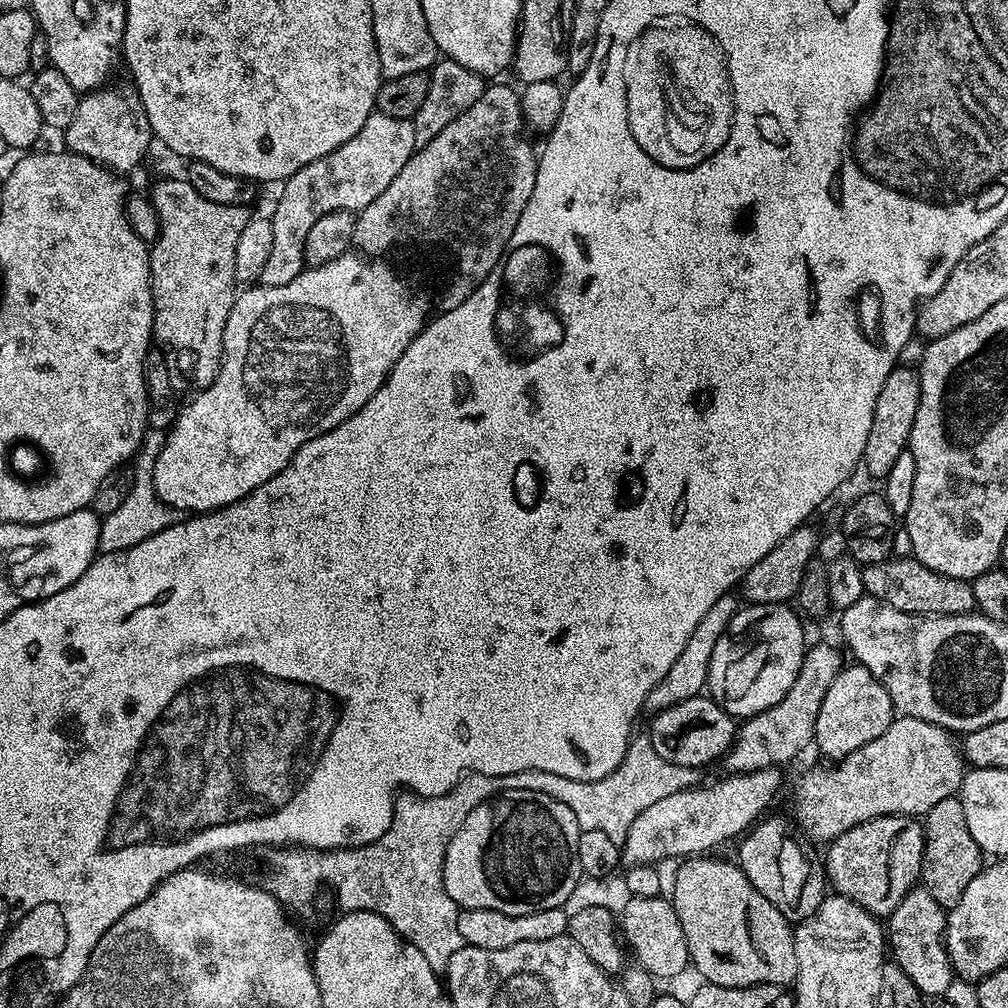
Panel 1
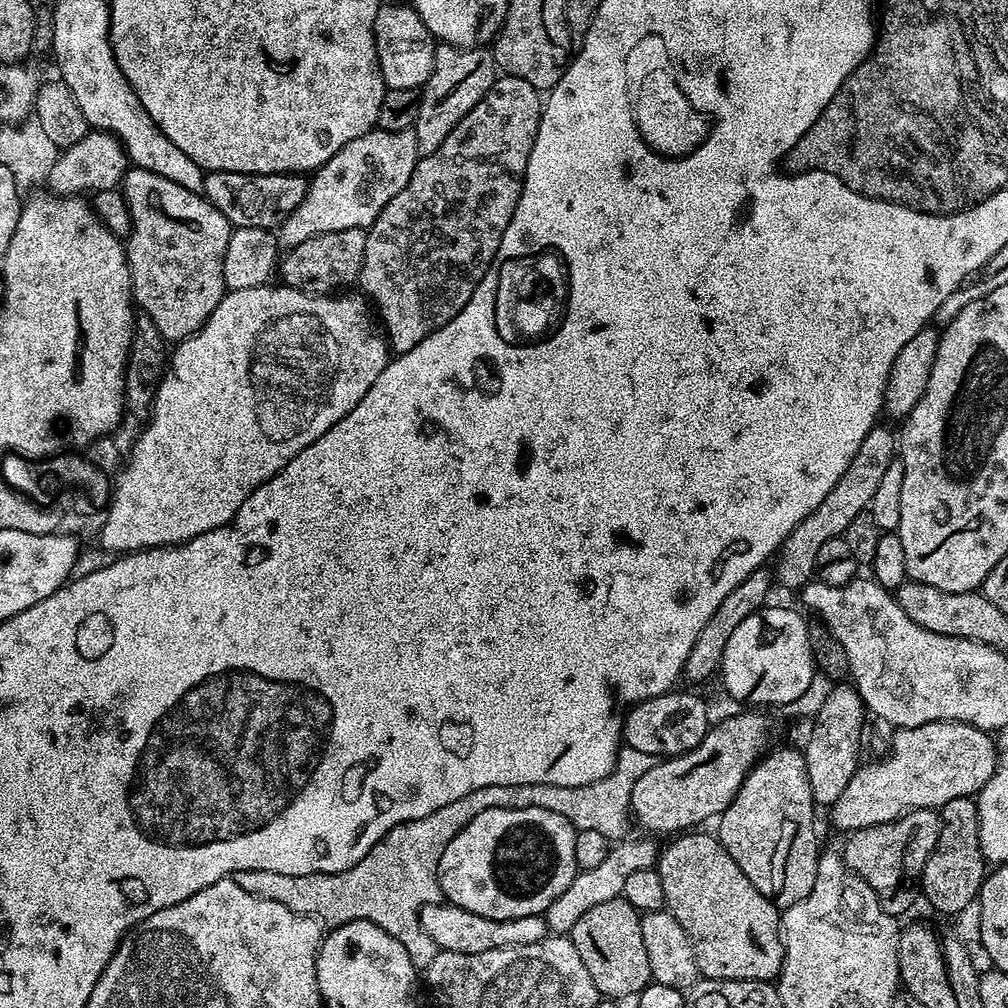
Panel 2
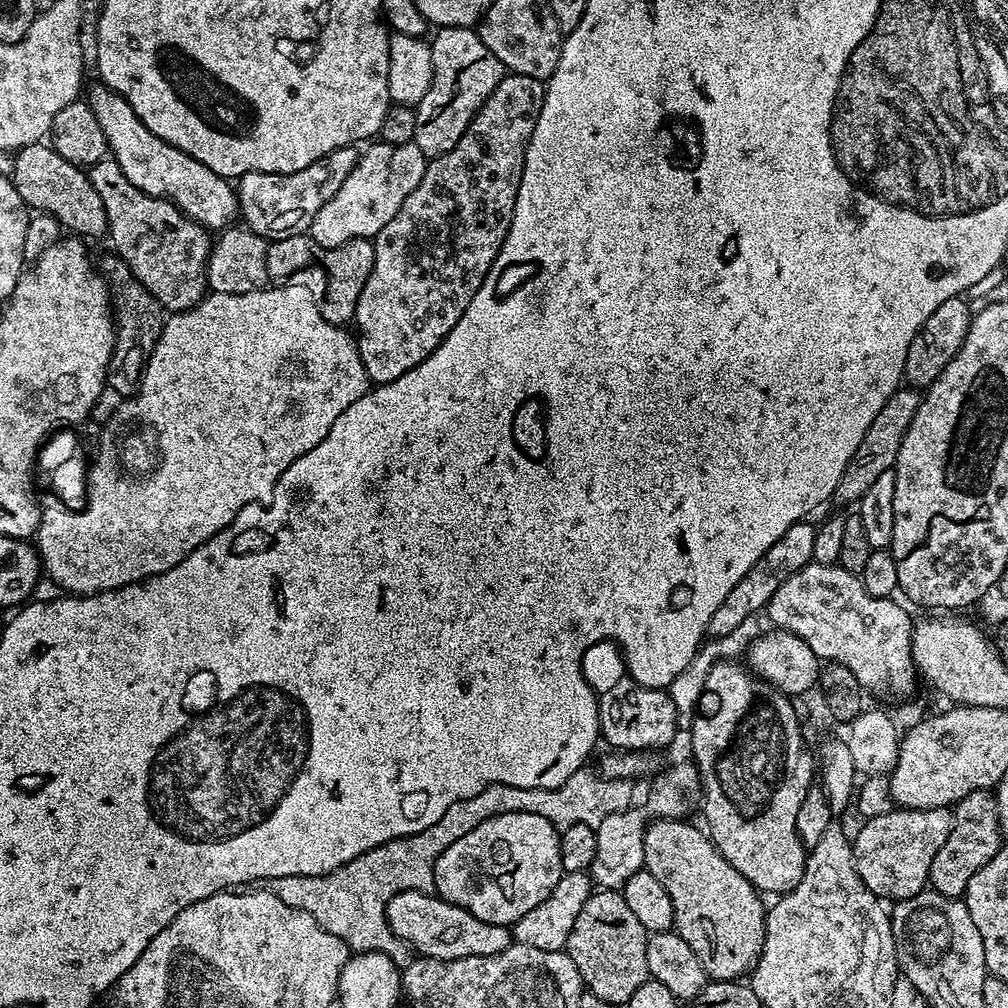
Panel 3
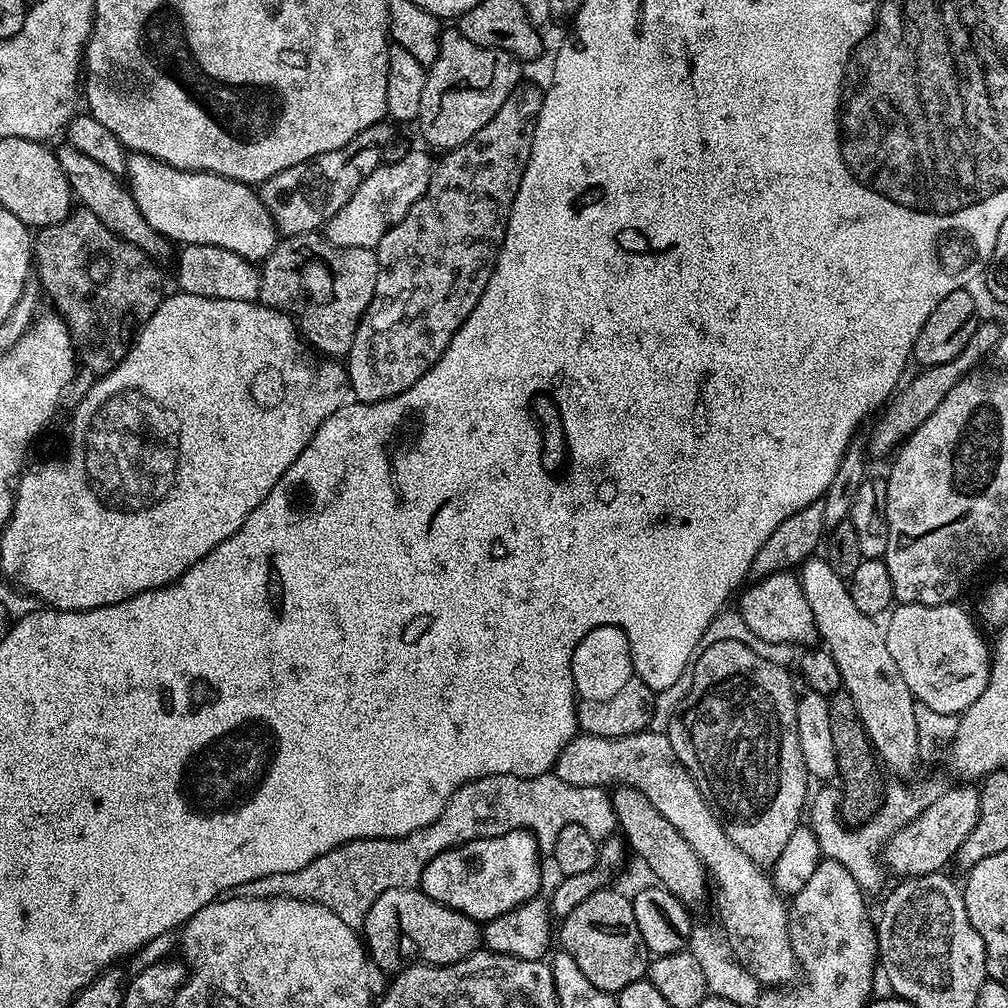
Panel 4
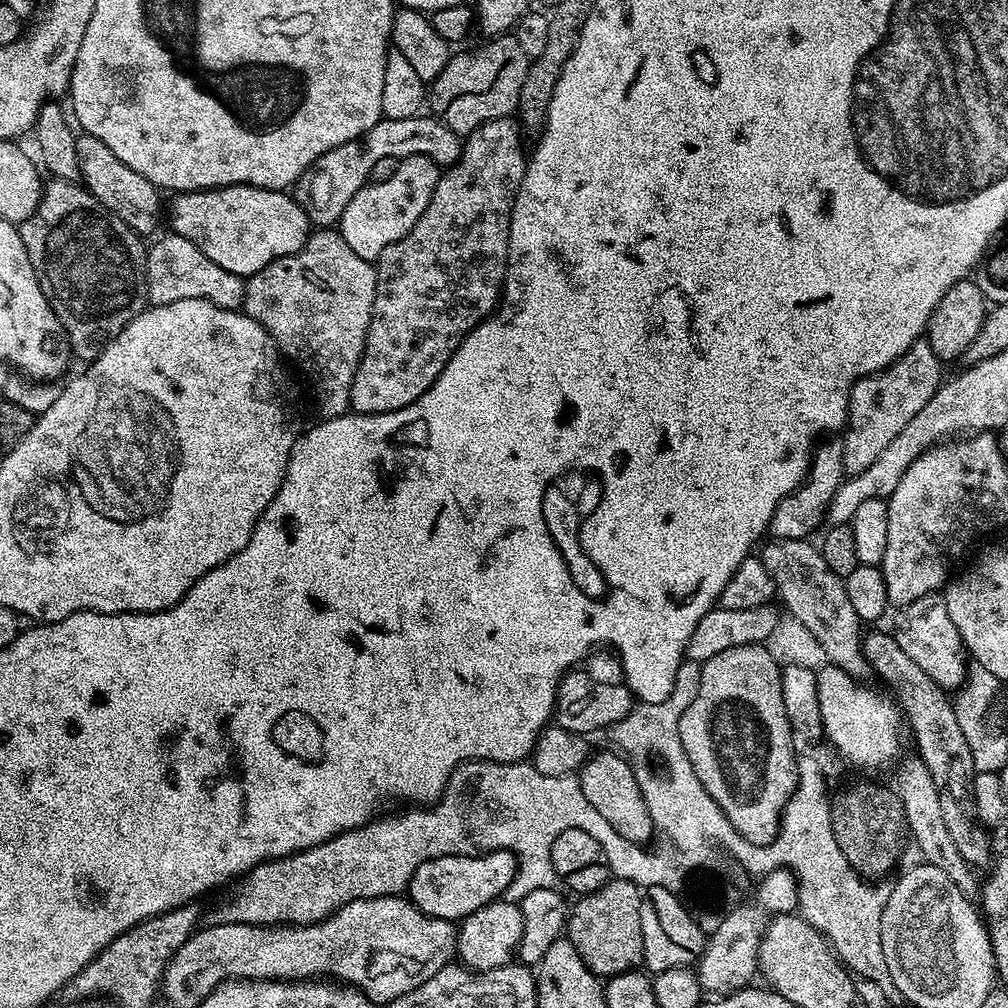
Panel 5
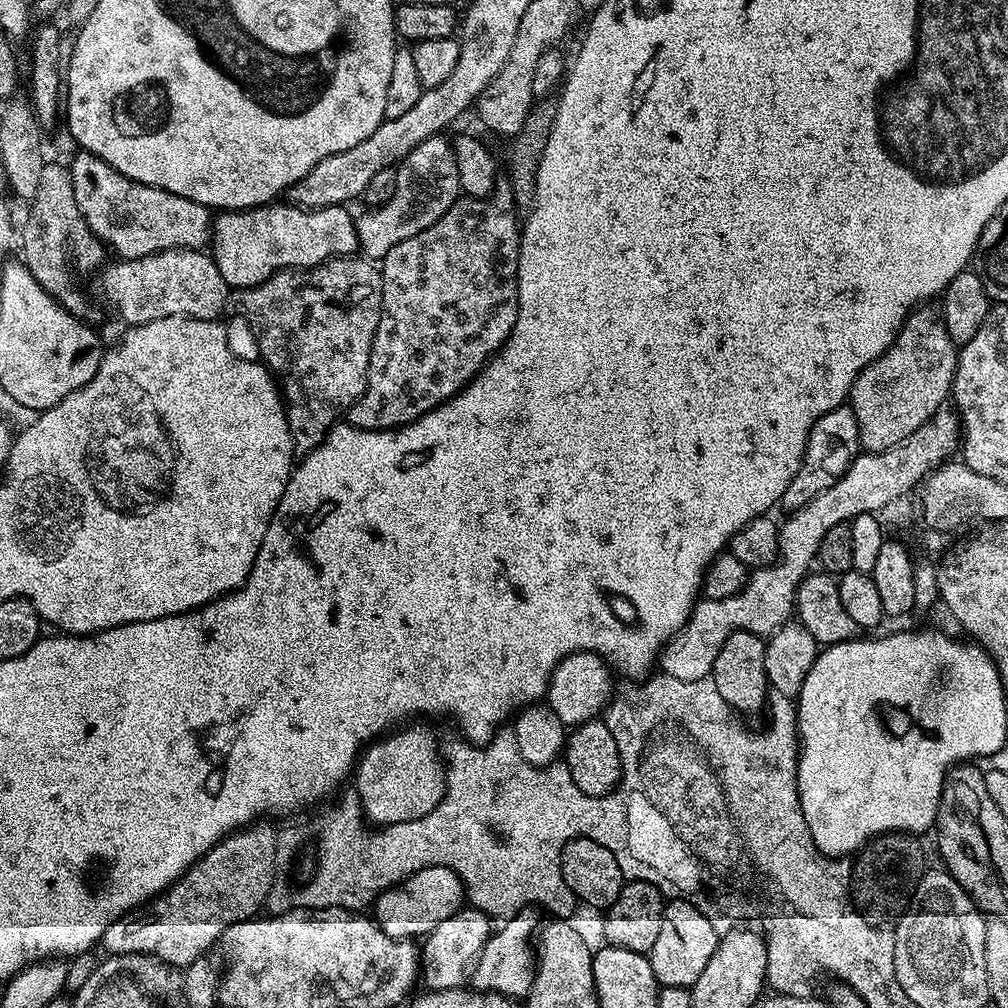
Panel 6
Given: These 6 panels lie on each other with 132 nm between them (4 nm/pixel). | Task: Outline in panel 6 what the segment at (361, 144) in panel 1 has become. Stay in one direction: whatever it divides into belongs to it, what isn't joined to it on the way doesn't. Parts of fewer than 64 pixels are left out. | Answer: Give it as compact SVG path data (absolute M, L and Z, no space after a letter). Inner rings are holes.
M443 135L431 136L426 138L426 142L422 142L414 150L410 150L410 154L406 159L401 160L396 168L394 198L390 198L390 202L377 208L368 208L361 216L355 217L356 233L360 239L359 251L367 259L373 262L383 261L384 256L390 254L390 250L394 250L394 246L398 246L398 242L406 242L406 238L414 238L414 234L422 234L422 230L434 226L434 222L438 222L438 218L442 218L442 214L446 214L446 210L450 210L450 206L454 206L456 201L461 199L458 162L451 143L444 139Z

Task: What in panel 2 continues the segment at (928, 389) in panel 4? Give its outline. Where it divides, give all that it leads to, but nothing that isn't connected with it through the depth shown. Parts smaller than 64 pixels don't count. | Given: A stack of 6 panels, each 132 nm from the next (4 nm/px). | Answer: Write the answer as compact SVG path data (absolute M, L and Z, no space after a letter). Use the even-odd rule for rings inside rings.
M883 426L871 428L862 446L858 446L858 454L854 454L850 466L846 466L846 474L842 474L842 478L834 482L834 490L830 490L830 494L822 498L818 510L814 510L806 518L802 518L798 526L794 526L792 533L780 545L780 551L774 557L774 580L779 587L781 584L784 588L799 590L813 579L818 549L830 542L830 538L843 536L846 526L850 526L850 522L854 522L854 518L858 518L867 509L886 466L890 466L890 462L897 459L897 456L897 433Z

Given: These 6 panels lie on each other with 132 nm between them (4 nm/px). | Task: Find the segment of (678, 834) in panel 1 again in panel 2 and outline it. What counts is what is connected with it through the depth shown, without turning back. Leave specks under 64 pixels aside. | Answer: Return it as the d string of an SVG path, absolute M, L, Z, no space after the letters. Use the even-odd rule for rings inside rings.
M631 838L621 839L612 844L610 854L606 854L605 860L599 866L594 866L594 870L585 872L577 871L576 876L566 886L566 890L554 902L550 902L548 911L543 913L545 922L548 923L548 931L552 934L571 933L574 922L586 914L598 902L610 902L610 898L618 898L624 895L626 878L629 874L634 874L638 870L646 870L653 867L658 860L658 844L656 848L655 839L644 838L648 840L630 840Z

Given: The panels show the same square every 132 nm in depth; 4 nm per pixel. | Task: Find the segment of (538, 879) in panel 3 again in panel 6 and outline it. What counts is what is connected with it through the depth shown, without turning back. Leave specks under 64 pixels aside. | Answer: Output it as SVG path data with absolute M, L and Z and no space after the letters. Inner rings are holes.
M430 866L426 870L418 870L418 874L406 878L377 896L374 901L374 919L390 938L415 941L417 938L429 936L434 926L438 926L438 922L446 922L450 914L460 911L465 900L466 889L454 870L446 866Z

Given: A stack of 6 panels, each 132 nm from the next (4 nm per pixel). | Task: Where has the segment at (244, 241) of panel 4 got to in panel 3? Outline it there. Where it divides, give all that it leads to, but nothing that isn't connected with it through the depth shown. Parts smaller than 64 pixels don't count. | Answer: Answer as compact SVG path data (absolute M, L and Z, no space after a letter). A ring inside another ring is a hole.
M102 83L93 84L88 96L86 92L86 103L90 110L94 110L94 118L98 118L102 134L106 134L111 159L118 162L122 174L126 174L135 188L177 204L191 220L198 221L209 230L223 230L235 221L232 219L237 219L240 203L236 200L235 187L225 177L214 174L214 170L210 170L210 166L202 166L198 158L190 158L190 154L170 146L170 142L146 130L142 118L134 114L126 98Z

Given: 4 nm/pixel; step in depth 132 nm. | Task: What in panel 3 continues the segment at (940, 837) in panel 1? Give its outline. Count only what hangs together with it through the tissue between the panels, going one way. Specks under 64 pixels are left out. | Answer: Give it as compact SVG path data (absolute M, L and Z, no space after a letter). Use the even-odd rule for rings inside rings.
M974 790L974 794L966 794L951 809L952 825L950 834L946 834L946 842L942 842L938 854L934 854L934 862L930 862L928 884L931 891L943 896L963 897L966 886L970 886L970 878L998 854L1002 843L1000 819L996 797L989 790Z

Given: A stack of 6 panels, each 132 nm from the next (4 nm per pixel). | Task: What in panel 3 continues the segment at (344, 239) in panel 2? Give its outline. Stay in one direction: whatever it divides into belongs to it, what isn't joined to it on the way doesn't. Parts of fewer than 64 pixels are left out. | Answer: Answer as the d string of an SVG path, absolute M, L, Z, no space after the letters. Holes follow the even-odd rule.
M301 234L273 240L269 243L267 254L267 270L270 274L282 271L288 278L293 270L306 267L312 260L322 260L326 270L326 292L320 304L320 315L331 324L345 325L355 317L358 298L361 296L362 286L370 276L374 262L374 243L371 239L351 240L342 246L323 248L312 240L311 235Z

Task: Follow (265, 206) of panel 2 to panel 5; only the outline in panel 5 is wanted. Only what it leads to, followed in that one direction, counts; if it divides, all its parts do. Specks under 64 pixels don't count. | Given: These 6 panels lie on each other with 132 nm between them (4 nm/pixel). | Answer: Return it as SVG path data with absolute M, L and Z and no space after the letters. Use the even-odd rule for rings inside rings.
M421 114L410 118L382 118L358 139L346 142L342 146L319 156L296 179L294 198L298 202L298 206L302 206L302 210L308 215L309 225L315 226L317 229L332 228L339 221L340 215L346 210L346 206L350 206L350 198L354 198L354 194L358 194L358 190L362 190L364 185L369 183L370 170L374 170L374 166L381 158L394 158L399 162L411 156L429 156L433 162L440 165L441 169L446 169L460 161L461 147L461 133L450 130L450 126L446 126L435 115Z

